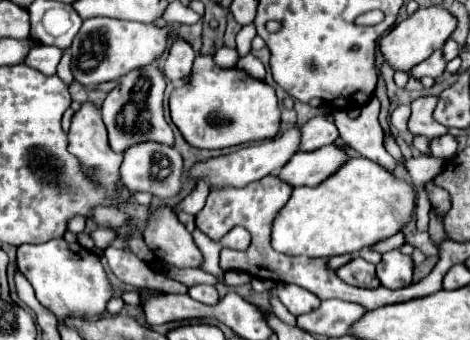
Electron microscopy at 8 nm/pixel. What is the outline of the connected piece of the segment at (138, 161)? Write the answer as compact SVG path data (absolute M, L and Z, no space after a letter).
M142 143L128 147L122 155L124 161L120 167L120 175L130 191L148 191L160 199L178 195L182 187L182 157L174 147L166 147L160 143Z

